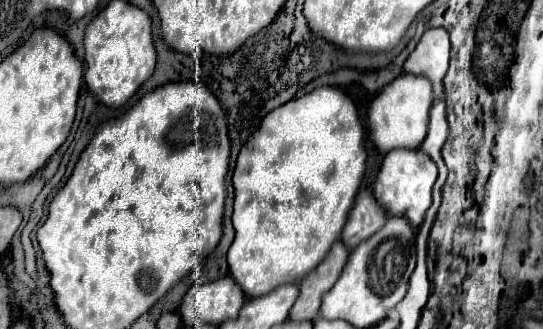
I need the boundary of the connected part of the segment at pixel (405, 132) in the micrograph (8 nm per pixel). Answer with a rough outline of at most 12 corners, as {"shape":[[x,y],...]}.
{"shape":[[403,73],[371,101],[371,139],[381,153],[417,149],[433,91]]}

